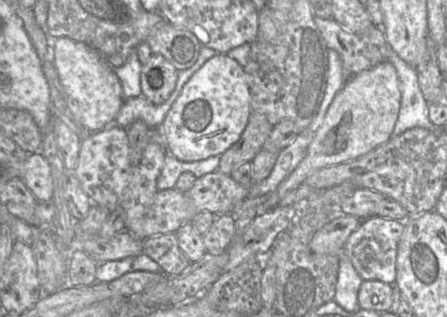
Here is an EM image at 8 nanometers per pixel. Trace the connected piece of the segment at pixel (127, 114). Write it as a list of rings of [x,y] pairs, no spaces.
[[[201,47],[195,64],[186,70],[178,72],[176,87],[170,97],[163,104],[155,105],[142,95],[126,99],[115,119],[114,124],[127,129],[133,122],[142,120],[150,128],[159,128],[173,103],[180,95],[183,86],[188,82],[192,75],[216,53],[217,52],[211,48]]]

